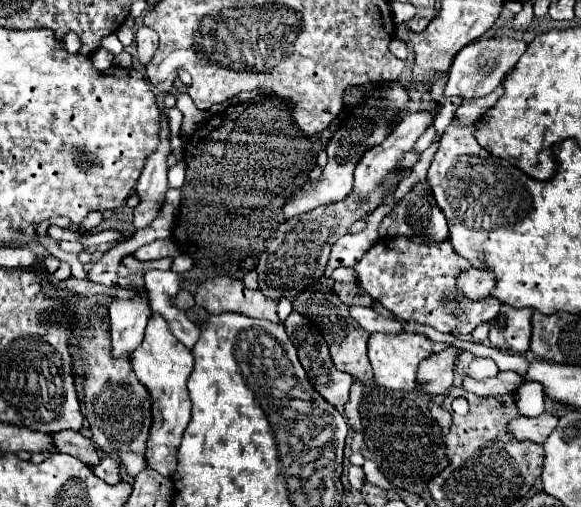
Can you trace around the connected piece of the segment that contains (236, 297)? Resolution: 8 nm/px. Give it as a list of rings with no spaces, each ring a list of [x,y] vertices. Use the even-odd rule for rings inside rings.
[[[215,277],[207,279],[195,291],[195,301],[199,307],[207,309],[209,313],[241,313],[247,317],[279,321],[277,307],[271,299],[267,299],[259,289],[251,291],[243,285],[243,281],[233,277]]]

